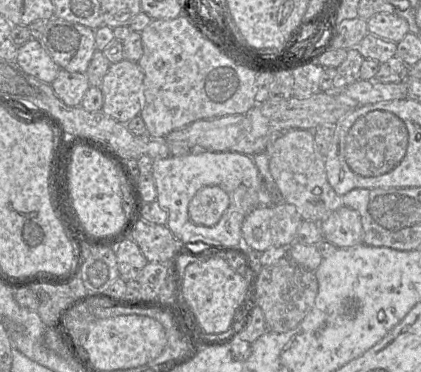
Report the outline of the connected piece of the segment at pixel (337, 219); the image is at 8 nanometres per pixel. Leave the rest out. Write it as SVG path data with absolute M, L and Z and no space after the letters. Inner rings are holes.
M342 205L319 223L323 239L338 248L347 248L364 243L364 229L360 214Z

